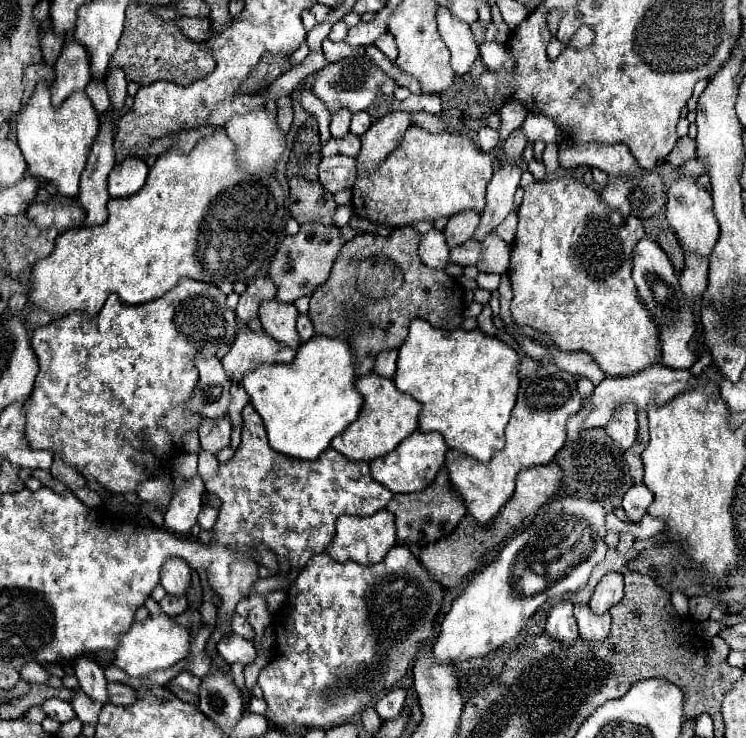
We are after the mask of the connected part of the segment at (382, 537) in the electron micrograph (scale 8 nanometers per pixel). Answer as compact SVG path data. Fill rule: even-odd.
M386 509L368 515L368 517L352 517L352 515L340 515L336 519L336 533L332 543L328 545L326 553L332 559L338 561L358 561L362 565L372 565L382 561L382 557L390 551L390 547L396 545L396 529L394 529L394 515Z

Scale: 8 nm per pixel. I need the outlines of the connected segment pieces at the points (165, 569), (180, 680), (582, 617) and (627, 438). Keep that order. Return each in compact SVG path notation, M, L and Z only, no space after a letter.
M170 557L160 571L160 585L170 595L184 595L190 585L190 567L180 557Z
M180 671L172 681L170 681L170 685L174 687L174 689L182 689L182 691L188 691L188 693L198 693L198 689L200 689L200 677L196 677L196 675L192 675L190 671Z
M576 605L574 615L578 621L578 631L580 637L588 643L602 643L608 637L610 631L610 613L596 615L590 613L588 605Z
M624 405L622 409L618 409L618 413L614 413L614 419L610 421L610 425L606 425L606 433L622 449L632 447L632 443L636 441L636 429L638 429L638 421L636 421L634 405Z

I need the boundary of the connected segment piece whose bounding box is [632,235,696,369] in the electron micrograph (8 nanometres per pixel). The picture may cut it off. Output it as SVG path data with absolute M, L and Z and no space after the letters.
M644 235L634 247L632 279L638 287L640 297L644 299L646 307L650 309L650 313L658 325L660 343L662 343L662 363L666 367L674 367L674 369L690 369L696 361L696 355L688 349L688 341L694 333L694 317L690 313L690 309L686 309L686 303L682 301L682 291L680 291L678 277L674 273L670 259L666 257L664 249L650 235Z

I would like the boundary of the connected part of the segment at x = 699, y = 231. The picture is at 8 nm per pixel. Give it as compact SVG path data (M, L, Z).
M680 177L676 179L668 189L668 203L666 203L666 219L672 225L672 229L678 235L678 241L684 249L708 257L712 247L718 241L718 221L712 209L712 197L710 193L696 183L692 177Z

